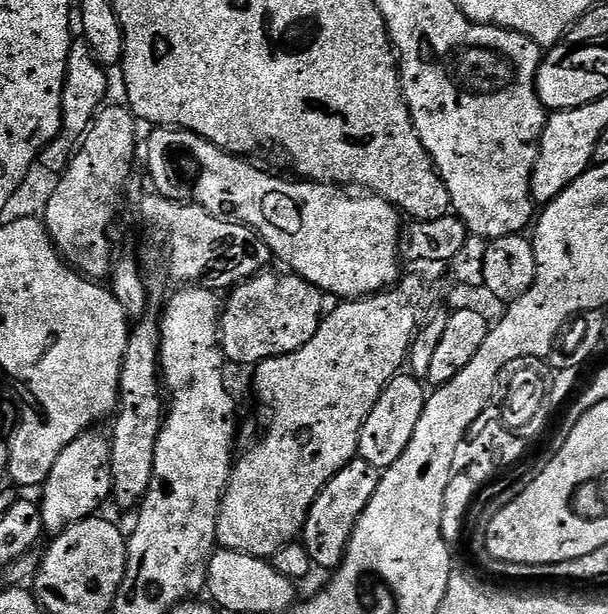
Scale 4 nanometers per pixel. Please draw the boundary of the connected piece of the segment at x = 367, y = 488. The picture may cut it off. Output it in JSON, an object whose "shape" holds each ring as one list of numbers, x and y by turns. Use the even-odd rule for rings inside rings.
{"shape":[[355,457,351,463,344,465,344,469,340,469,340,473,336,473,336,477,332,477,332,481,328,481,328,485,324,485,308,513,300,536,315,568,337,569,342,564,352,533,364,509,368,509,368,501,372,501,381,480,382,471,378,470,376,465,370,465,368,461]]}

